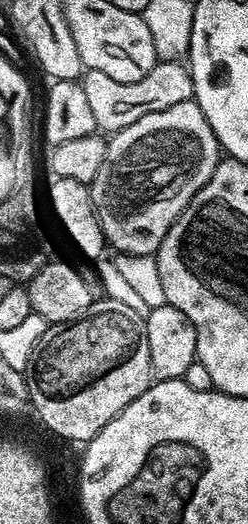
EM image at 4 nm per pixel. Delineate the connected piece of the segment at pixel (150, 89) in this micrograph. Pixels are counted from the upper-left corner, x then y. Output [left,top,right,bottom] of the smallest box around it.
[80,60,194,134]

